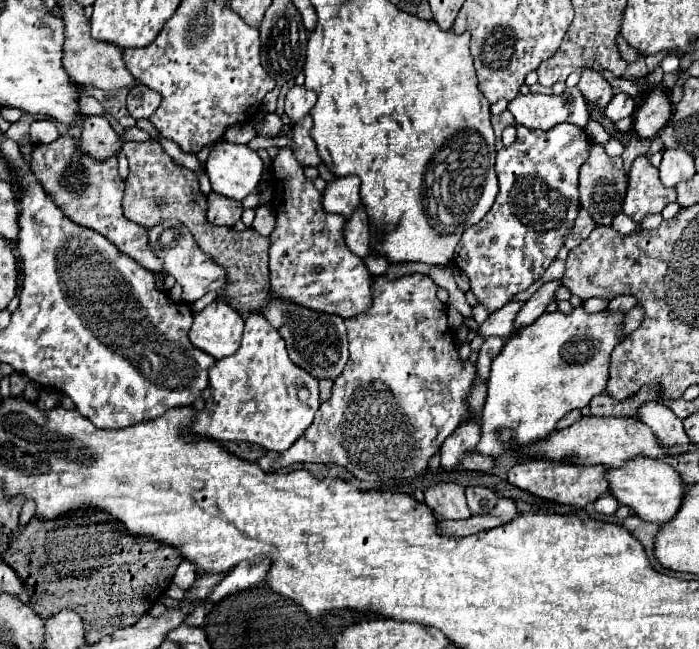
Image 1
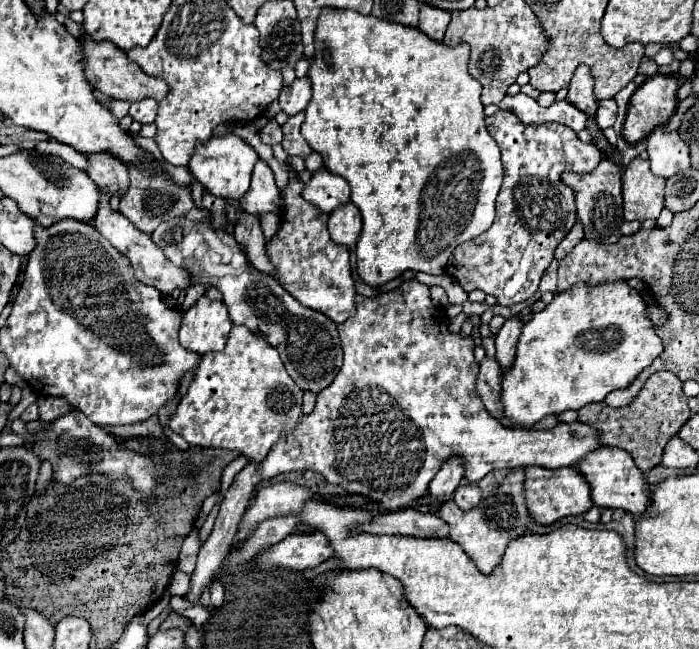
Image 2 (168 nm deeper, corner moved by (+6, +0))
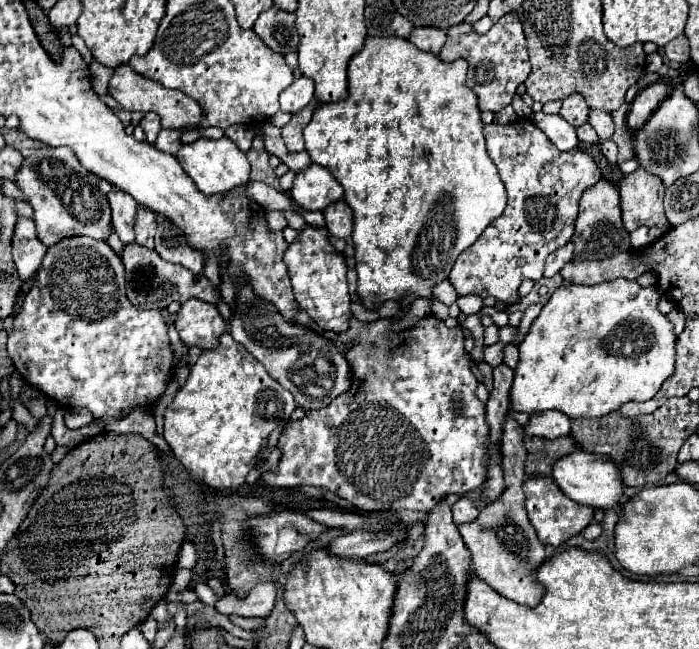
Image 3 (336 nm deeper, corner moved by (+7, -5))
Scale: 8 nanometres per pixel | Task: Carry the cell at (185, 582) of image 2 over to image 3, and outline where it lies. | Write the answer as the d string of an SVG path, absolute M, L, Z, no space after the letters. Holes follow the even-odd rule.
M204 583L204 585L196 585L194 591L196 591L196 595L200 597L200 601L204 601L206 605L214 605L214 603L218 601L218 597L214 595L214 591L212 591L206 583Z

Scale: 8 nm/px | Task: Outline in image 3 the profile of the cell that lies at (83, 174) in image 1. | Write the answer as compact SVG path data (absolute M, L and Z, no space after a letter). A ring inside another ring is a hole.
M128 243L128 245L124 245L122 261L126 267L126 293L128 293L130 303L134 303L134 307L138 307L138 309L154 309L154 307L164 309L172 301L184 303L192 297L214 303L214 305L222 301L220 293L216 297L216 287L204 275L194 275L192 271L188 271L182 265L172 265L172 263L164 261L154 249L142 247L138 243Z

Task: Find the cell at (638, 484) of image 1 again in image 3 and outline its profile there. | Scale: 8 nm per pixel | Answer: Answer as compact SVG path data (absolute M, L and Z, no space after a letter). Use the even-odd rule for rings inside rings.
M586 451L570 453L554 463L554 481L572 501L594 509L612 509L620 505L624 497L622 475L618 475L618 467L614 467L614 461L608 455L594 455Z

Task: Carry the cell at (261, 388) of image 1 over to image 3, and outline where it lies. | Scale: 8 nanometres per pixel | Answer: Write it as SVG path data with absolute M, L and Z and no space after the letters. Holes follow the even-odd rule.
M224 333L220 337L218 349L202 351L198 361L190 369L190 377L186 379L184 387L178 389L174 401L164 411L162 435L172 447L174 455L182 459L182 465L190 475L202 479L210 487L238 489L240 485L244 485L248 471L258 463L264 439L268 439L268 435L276 427L290 421L290 415L296 407L298 405L294 403L290 391L286 391L276 379L270 379L268 371L258 361L254 361L246 347L236 343L230 333Z

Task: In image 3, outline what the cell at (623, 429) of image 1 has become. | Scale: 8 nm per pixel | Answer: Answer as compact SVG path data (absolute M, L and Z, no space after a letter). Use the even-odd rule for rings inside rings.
M400 307L400 315L392 317L392 319L376 319L372 323L364 323L358 321L356 317L350 319L350 327L348 331L338 335L340 343L354 343L344 355L346 361L352 369L352 385L350 391L338 395L338 399L334 399L328 407L322 407L318 411L308 411L300 421L288 421L282 429L282 435L278 439L278 447L282 449L280 461L278 461L278 473L276 471L264 471L260 475L260 479L252 485L252 487L296 487L296 485L314 485L314 487L324 487L332 493L336 493L338 497L350 501L354 507L362 509L362 511L430 511L442 497L446 495L464 495L468 491L474 491L478 487L482 487L486 483L486 471L488 471L488 457L492 453L500 455L500 447L492 447L488 441L490 435L490 425L486 423L486 405L482 405L476 399L476 385L478 379L472 373L470 367L470 355L464 349L464 333L462 327L456 329L448 329L444 325L444 321L440 321L434 315L426 315L422 319L416 321L414 327L408 327L404 331L392 331L394 323L400 323L402 319L406 319L410 307Z

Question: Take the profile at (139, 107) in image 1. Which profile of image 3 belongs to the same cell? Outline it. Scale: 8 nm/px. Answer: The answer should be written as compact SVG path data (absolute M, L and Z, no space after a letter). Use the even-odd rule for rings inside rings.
M144 113L142 121L140 121L140 127L144 129L144 133L146 133L146 137L148 137L148 143L154 143L158 131L162 129L162 127L160 127L160 119L158 119L156 113Z

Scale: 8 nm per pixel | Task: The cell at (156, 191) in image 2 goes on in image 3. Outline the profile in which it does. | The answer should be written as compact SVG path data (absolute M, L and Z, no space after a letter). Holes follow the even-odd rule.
M138 207L136 211L136 223L134 223L134 231L136 231L136 241L144 247L152 247L152 239L154 239L154 231L158 227L156 221L156 213L148 207Z

